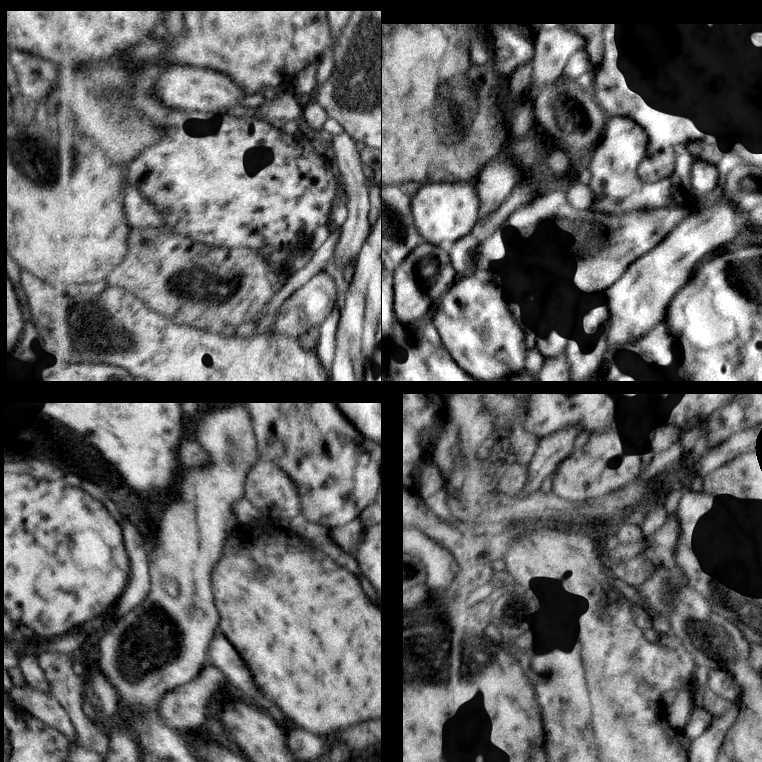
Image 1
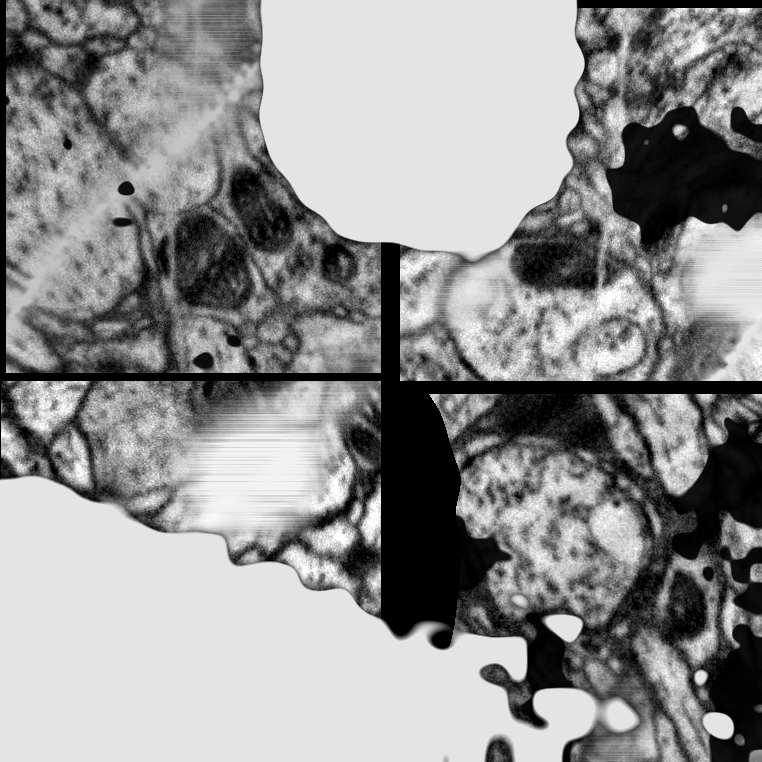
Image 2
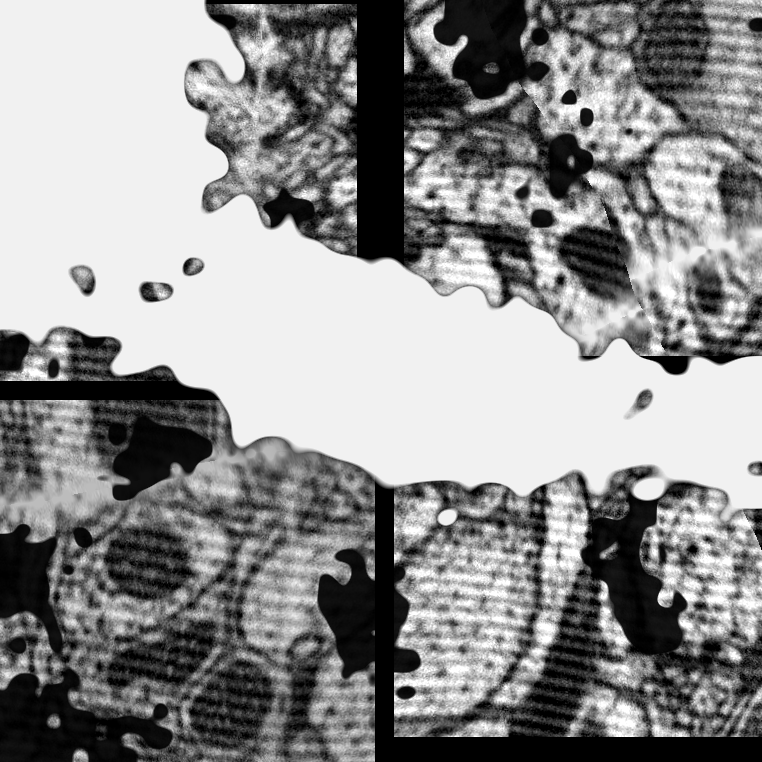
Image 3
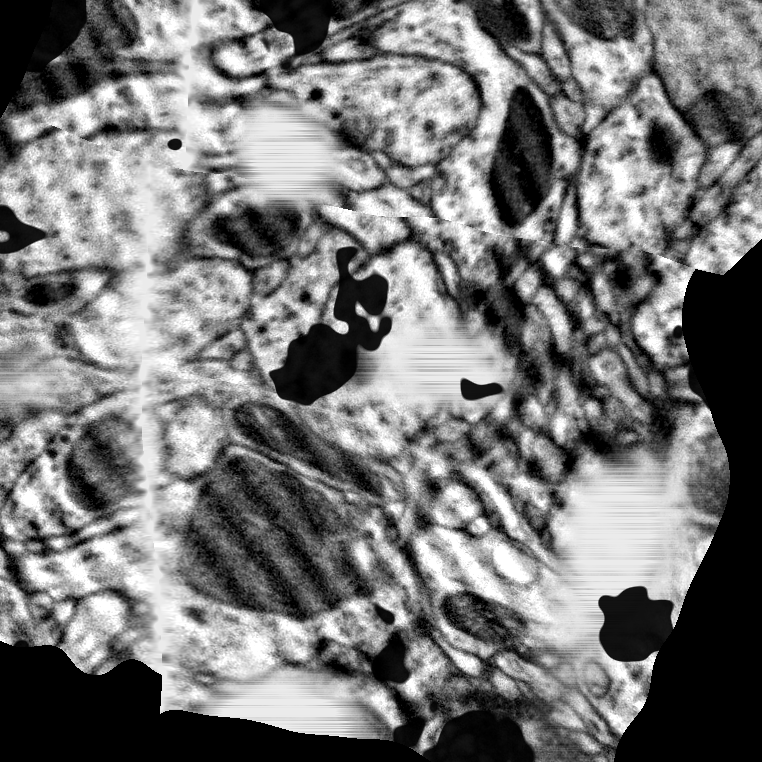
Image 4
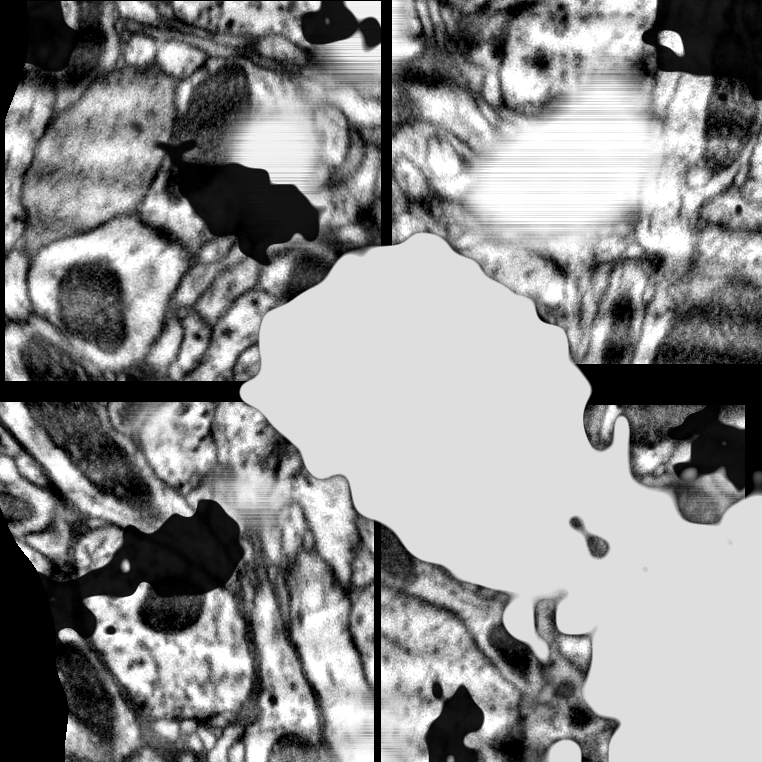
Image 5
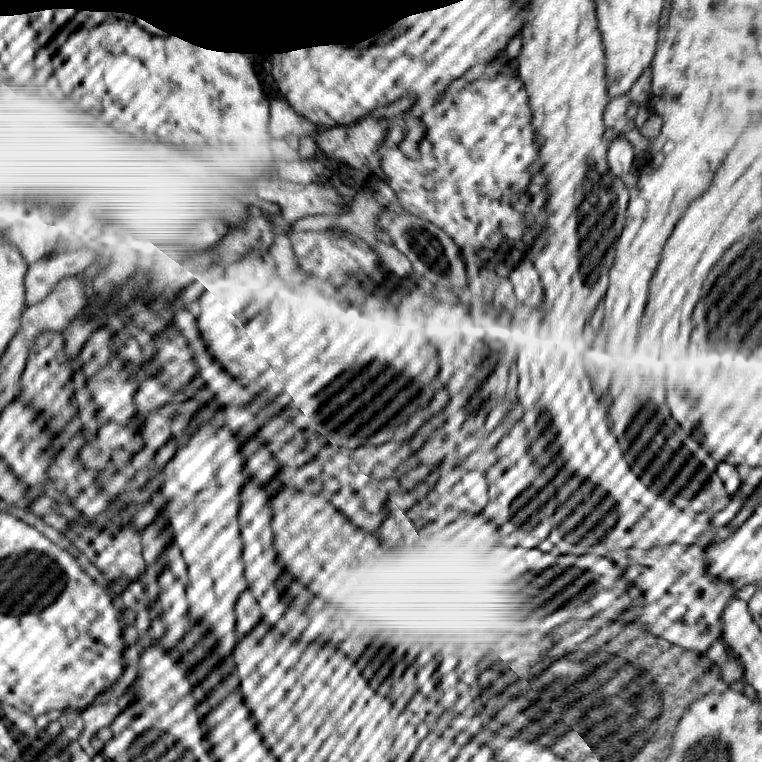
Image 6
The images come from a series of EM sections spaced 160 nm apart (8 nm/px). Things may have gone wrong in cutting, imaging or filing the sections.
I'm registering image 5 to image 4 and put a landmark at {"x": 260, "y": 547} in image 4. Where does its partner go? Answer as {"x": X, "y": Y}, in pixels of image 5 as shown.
{"x": 720, "y": 334}

